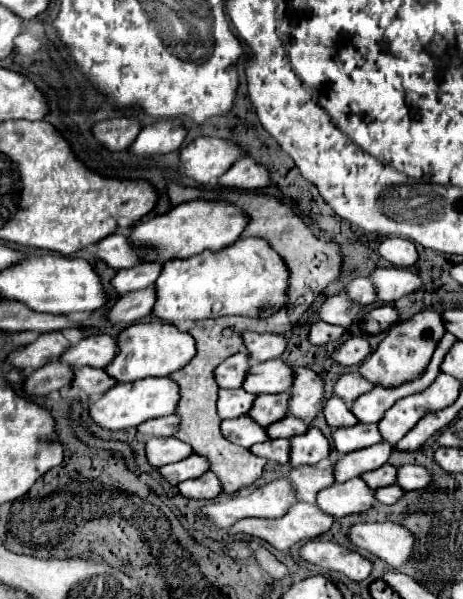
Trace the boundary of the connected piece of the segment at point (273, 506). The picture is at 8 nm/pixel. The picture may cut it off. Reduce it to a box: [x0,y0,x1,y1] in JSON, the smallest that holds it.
[202,478,296,528]

